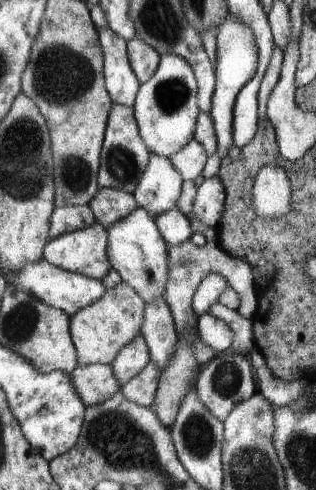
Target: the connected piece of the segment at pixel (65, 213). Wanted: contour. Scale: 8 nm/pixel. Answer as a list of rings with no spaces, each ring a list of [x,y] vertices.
[[[88,205],[85,206],[64,206],[54,208],[50,217],[50,231],[48,241],[66,235],[71,231],[78,231],[85,227],[96,224],[94,215]]]

